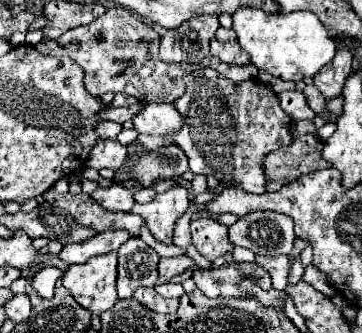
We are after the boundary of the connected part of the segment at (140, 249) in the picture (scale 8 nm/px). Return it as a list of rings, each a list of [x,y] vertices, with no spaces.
[[[140,237],[128,239],[118,249],[118,297],[130,299],[138,287],[154,287],[158,253]]]

